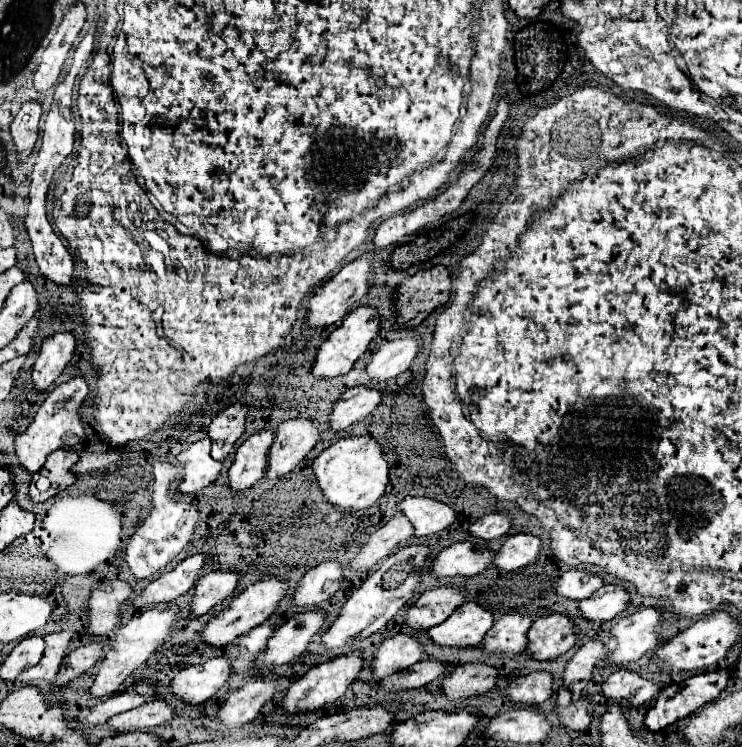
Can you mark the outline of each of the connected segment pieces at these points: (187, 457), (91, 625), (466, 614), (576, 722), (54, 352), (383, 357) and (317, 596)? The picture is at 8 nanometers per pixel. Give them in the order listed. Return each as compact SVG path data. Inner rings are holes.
M210 438L192 444L188 450L180 452L176 460L182 466L182 480L178 484L178 492L182 494L200 492L222 472L222 462L210 456Z
M112 580L90 594L88 600L88 626L82 634L108 636L120 624L120 608L130 598L132 588L128 582Z
M468 602L468 604L462 604L460 608L456 608L446 622L430 628L426 634L438 646L466 650L466 648L478 646L482 642L482 638L490 630L492 622L494 622L492 612L480 608L474 602Z
M560 688L552 710L554 710L554 714L558 714L558 724L564 726L566 730L586 730L590 726L594 708L588 698L570 702L570 692Z
M70 332L54 334L40 346L38 358L32 366L32 384L36 392L48 392L52 382L62 374L66 364L72 360L76 340Z
M410 334L396 340L388 340L384 346L380 346L372 354L370 362L366 364L370 386L378 388L380 382L402 374L416 358L418 348L420 348L420 342L416 340L416 336L410 336ZM374 362L376 362L376 368L374 368Z
M336 562L320 564L304 574L304 578L298 582L292 604L298 608L310 608L316 604L322 604L330 600L338 588L344 586L342 580L342 566Z

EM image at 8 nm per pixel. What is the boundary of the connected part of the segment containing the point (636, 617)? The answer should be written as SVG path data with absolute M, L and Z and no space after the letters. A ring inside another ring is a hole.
M642 608L626 618L616 620L608 634L616 640L616 648L608 654L608 664L630 664L640 660L646 652L654 652L660 646L658 624L662 614L656 608Z

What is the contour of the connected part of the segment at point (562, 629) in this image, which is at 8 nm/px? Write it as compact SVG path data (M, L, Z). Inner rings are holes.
M550 614L536 618L528 630L528 646L524 654L534 660L560 658L576 644L574 624L566 614Z

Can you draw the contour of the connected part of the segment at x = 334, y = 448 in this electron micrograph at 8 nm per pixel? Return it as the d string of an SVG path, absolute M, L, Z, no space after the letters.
M370 436L340 438L312 460L312 470L318 488L336 508L366 510L384 494L384 488L388 484L388 470L382 470L380 446Z

